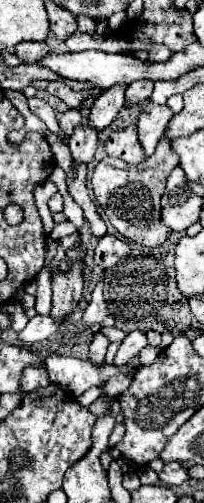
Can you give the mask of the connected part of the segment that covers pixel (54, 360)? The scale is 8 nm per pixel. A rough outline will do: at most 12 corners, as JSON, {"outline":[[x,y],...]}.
{"outline":[[48,354],[50,380],[74,398],[112,376],[108,364]]}

